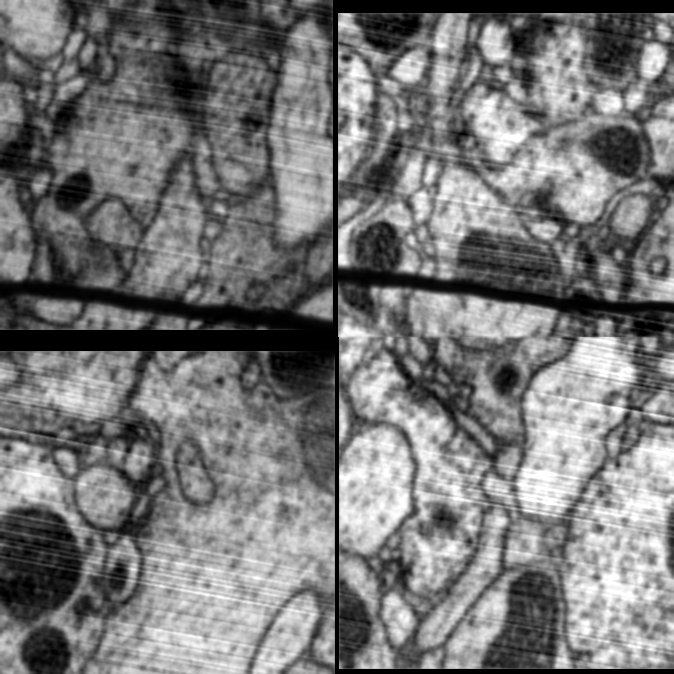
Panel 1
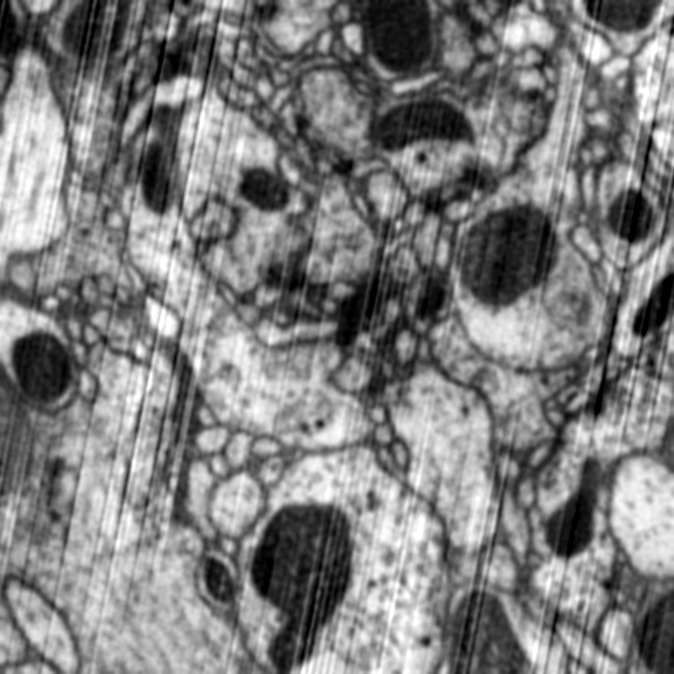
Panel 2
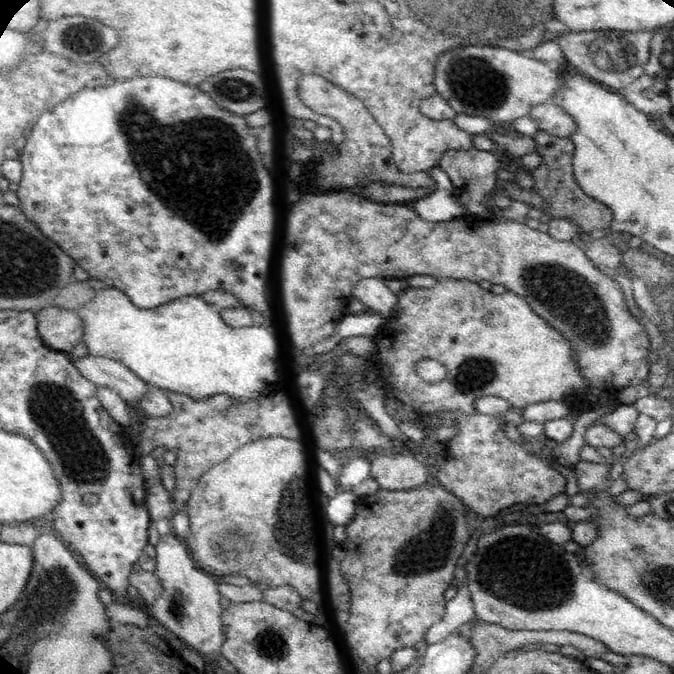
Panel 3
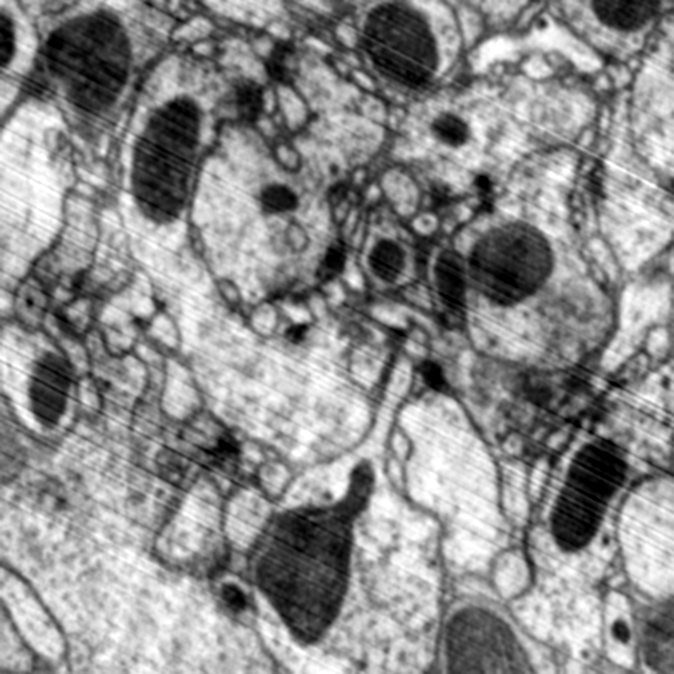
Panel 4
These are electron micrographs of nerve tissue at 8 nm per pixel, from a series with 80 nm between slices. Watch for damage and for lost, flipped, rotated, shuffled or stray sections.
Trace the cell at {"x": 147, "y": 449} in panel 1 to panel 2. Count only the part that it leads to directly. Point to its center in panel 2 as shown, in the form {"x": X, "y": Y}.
{"x": 201, "y": 481}

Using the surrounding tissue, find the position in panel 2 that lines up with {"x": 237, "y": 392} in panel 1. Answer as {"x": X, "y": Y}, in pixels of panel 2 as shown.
{"x": 99, "y": 398}

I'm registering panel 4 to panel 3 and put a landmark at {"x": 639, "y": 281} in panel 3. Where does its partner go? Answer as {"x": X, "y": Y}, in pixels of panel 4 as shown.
{"x": 105, "y": 128}

